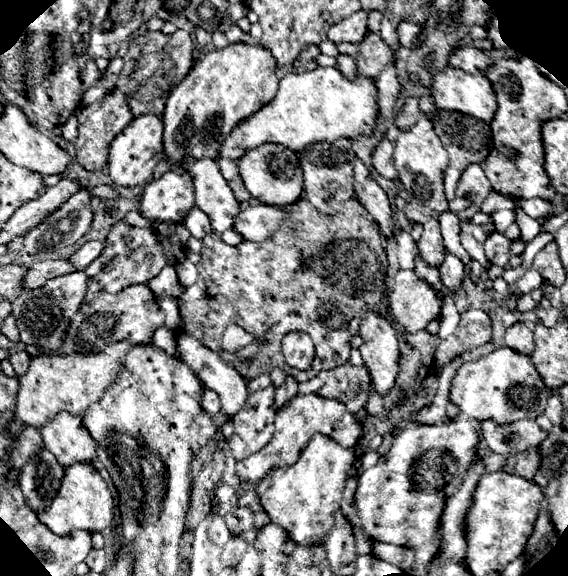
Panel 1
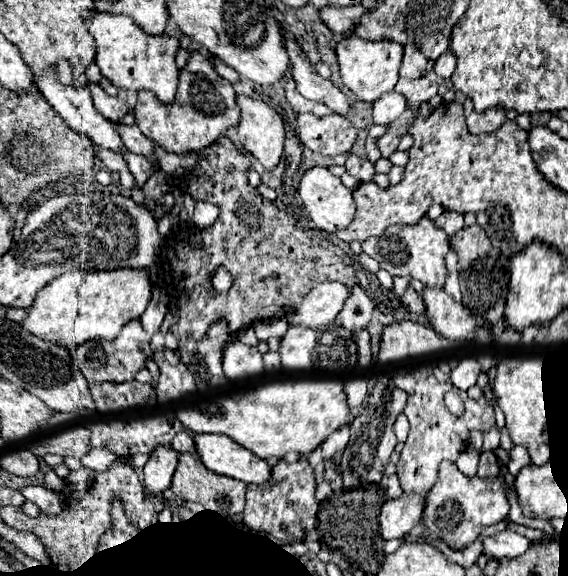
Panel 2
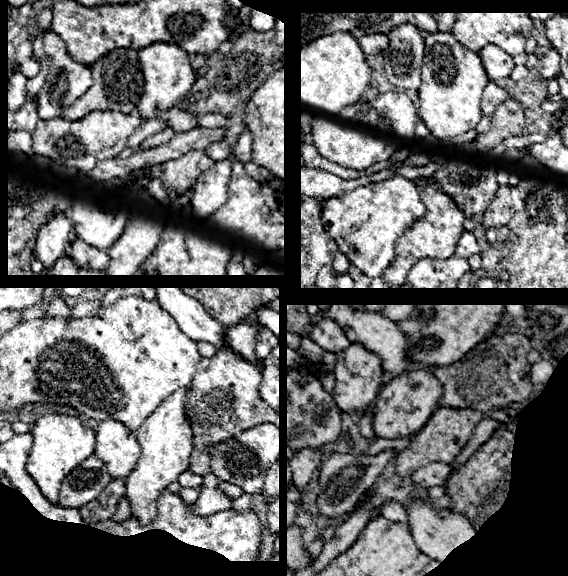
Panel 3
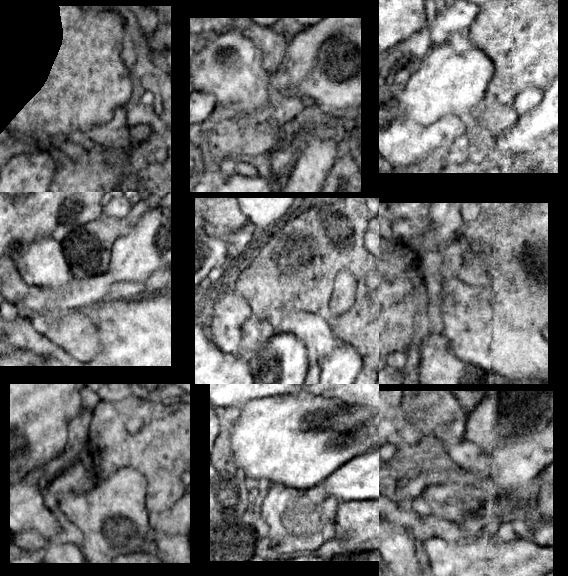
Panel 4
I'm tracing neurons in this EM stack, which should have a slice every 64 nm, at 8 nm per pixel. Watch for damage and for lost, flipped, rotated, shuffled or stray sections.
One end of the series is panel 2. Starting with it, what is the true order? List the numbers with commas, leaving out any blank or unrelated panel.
2, 4, 1, 3

